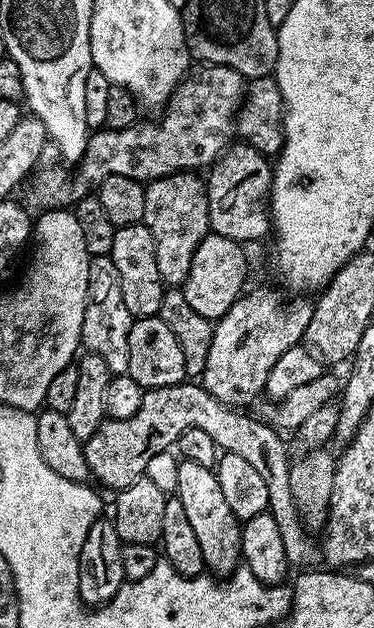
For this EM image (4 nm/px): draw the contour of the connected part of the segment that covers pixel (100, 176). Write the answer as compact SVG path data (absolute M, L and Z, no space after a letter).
M203 64L196 72L195 69L188 71L167 103L162 105L158 113L159 124L139 122L130 128L104 127L92 131L77 165L79 173L72 180L67 177L66 167L40 171L39 200L43 203L42 207L50 210L70 205L76 199L75 192L86 193L113 174L150 182L170 172L210 169L236 135L235 115L239 112L244 91L244 76L232 68Z

